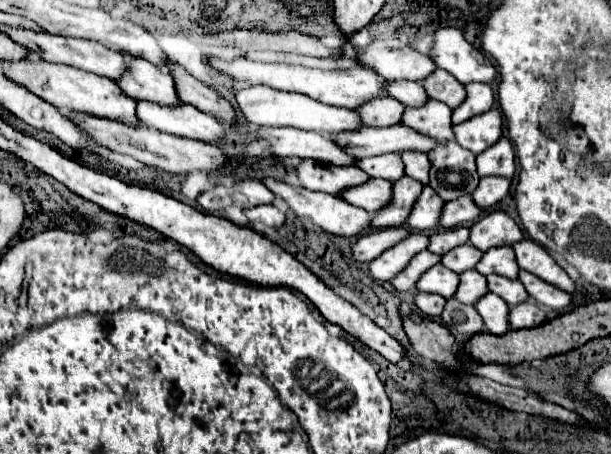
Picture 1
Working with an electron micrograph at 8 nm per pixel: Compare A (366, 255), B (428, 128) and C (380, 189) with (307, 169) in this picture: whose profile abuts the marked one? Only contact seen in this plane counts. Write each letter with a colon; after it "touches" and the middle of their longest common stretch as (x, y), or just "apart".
A: apart
B: apart
C: touches (355, 186)

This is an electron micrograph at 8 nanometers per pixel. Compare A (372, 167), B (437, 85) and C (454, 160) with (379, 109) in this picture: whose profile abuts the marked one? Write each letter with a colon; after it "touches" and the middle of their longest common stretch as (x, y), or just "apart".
A: apart
B: apart
C: apart

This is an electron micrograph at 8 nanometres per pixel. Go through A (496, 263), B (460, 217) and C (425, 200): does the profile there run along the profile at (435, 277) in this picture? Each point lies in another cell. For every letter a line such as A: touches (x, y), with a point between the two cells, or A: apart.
A: apart
B: apart
C: apart

